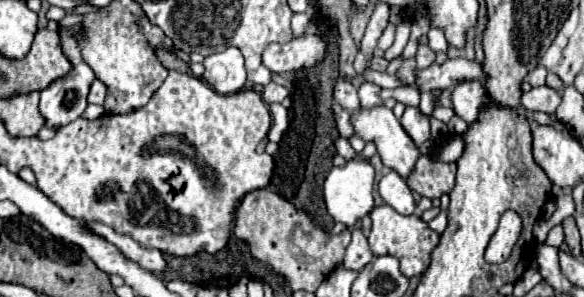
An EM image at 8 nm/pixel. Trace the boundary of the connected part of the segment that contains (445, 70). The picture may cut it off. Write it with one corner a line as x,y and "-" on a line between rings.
456,58
456,60
446,60
442,66
438,66
436,62
424,70
414,70
414,78
416,78
416,88
422,96
422,104
420,110
430,118
430,112
434,108
434,92
442,90
442,88
452,88
454,84
462,82
462,80
484,80
484,72
482,72
482,64
476,64
474,60
464,60
464,58

